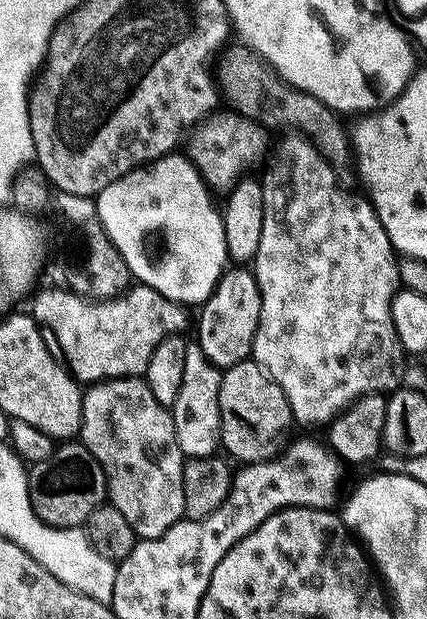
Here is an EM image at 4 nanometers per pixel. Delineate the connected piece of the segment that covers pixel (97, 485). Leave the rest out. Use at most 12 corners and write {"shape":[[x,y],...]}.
{"shape":[[59,443],[27,469],[33,511],[82,526],[107,497],[105,471],[82,443]]}

